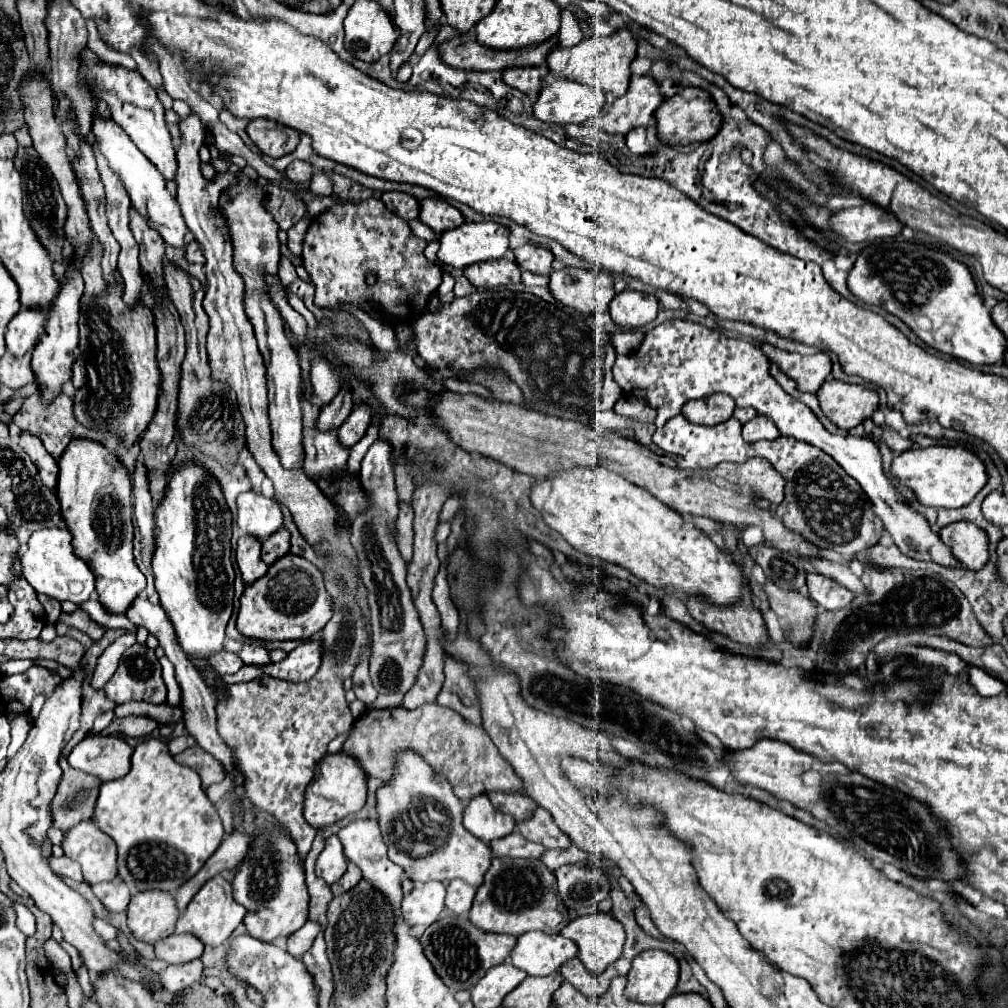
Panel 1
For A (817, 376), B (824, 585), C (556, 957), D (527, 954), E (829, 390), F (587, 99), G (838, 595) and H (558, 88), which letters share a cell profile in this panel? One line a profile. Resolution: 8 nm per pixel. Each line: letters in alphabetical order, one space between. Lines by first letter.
A
B G
C D
E
F H

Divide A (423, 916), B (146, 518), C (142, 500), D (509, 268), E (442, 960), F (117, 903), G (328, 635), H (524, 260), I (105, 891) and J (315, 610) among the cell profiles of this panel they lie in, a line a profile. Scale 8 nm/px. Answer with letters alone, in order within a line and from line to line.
A
B C
D
E
F I
G
H
J

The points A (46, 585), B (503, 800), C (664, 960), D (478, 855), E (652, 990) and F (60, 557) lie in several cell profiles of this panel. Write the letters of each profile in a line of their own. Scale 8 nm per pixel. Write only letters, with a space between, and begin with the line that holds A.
A F
B
C E
D

